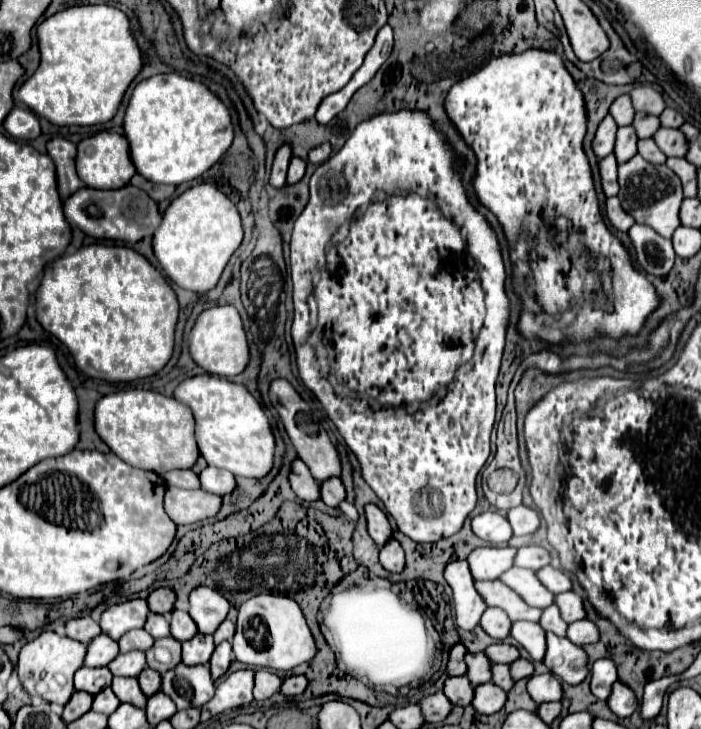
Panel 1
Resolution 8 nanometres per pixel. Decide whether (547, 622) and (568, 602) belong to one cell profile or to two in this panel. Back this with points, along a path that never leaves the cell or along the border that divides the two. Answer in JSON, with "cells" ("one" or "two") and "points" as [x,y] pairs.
{"cells":"two","points":[[555,603],[560,608],[563,620],[566,620],[569,624]]}

